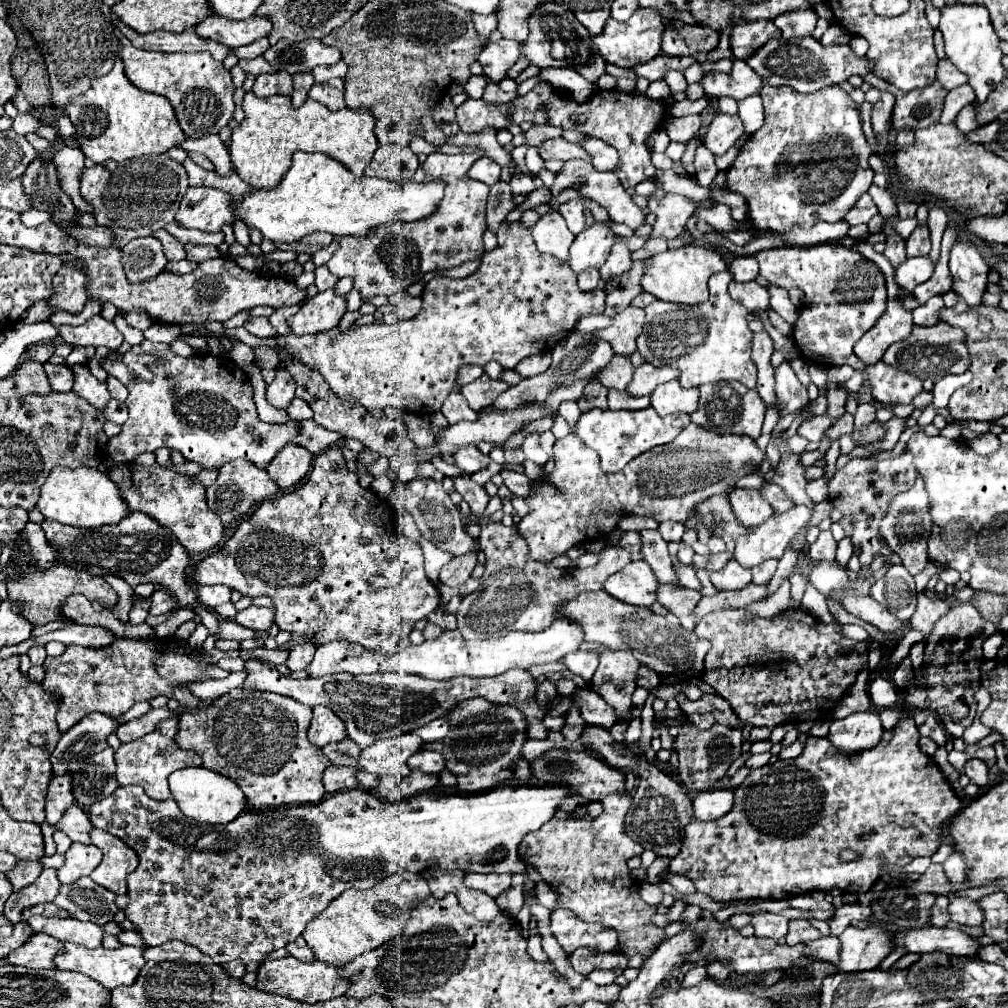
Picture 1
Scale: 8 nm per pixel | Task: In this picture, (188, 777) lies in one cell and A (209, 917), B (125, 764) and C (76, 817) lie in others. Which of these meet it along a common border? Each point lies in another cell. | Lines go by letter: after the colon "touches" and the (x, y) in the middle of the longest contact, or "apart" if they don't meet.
A: touches (198, 821)
B: touches (176, 770)
C: apart

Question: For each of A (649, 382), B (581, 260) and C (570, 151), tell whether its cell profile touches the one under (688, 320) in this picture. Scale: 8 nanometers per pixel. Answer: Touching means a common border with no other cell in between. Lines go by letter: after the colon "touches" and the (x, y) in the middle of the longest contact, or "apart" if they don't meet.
A: touches (666, 364)
B: apart
C: apart

